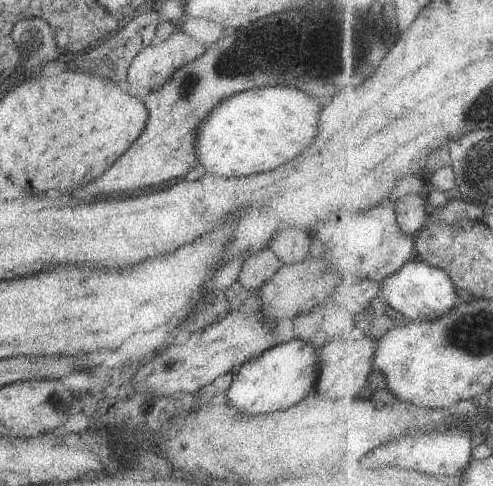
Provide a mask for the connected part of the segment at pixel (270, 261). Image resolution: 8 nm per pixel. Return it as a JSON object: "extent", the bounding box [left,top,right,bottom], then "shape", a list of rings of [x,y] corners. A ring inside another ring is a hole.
{"extent":[237,253,281,290],"shape":[[[270,253],[251,256],[242,263],[237,280],[245,288],[259,290],[281,265],[281,261]]]}

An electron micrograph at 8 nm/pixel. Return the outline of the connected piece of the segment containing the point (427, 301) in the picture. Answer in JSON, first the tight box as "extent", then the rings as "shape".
{"extent":[379,260,461,322],"shape":[[[411,260],[383,280],[379,311],[399,313],[409,322],[435,320],[461,302],[460,297],[457,296],[457,289],[454,280],[445,269],[431,266],[425,260]]]}

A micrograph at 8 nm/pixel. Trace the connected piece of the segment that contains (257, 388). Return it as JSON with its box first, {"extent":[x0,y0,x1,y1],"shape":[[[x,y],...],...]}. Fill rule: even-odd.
{"extent":[225,338,319,414],"shape":[[[294,338],[279,343],[240,366],[225,391],[227,405],[247,414],[285,410],[297,404],[315,388],[319,369],[318,352],[307,341]]]}

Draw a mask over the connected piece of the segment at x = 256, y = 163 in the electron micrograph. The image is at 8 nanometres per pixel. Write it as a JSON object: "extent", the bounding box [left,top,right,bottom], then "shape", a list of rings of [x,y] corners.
{"extent":[196,88,319,176],"shape":[[[252,88],[218,102],[204,117],[196,135],[196,157],[207,172],[247,176],[273,170],[295,158],[317,134],[319,104],[297,88]]]}

